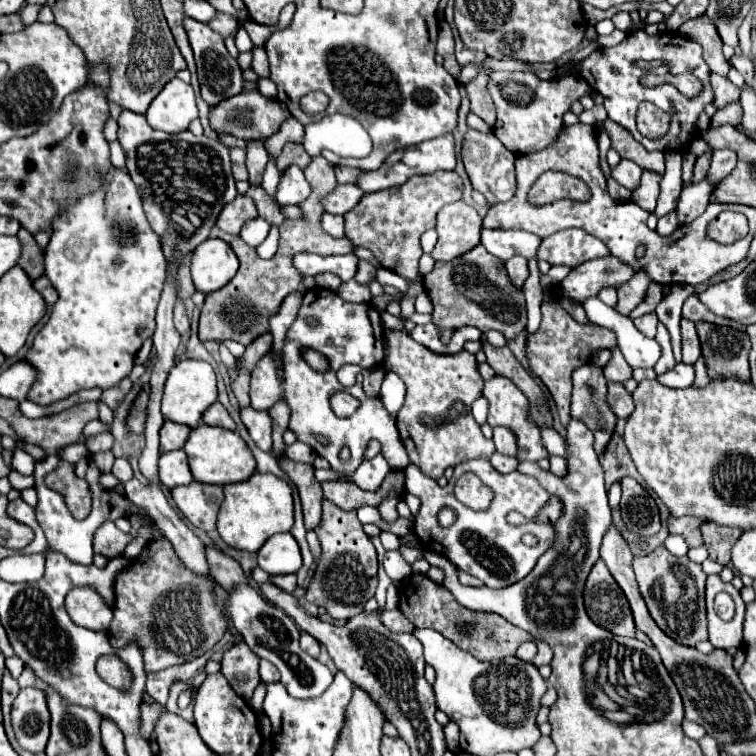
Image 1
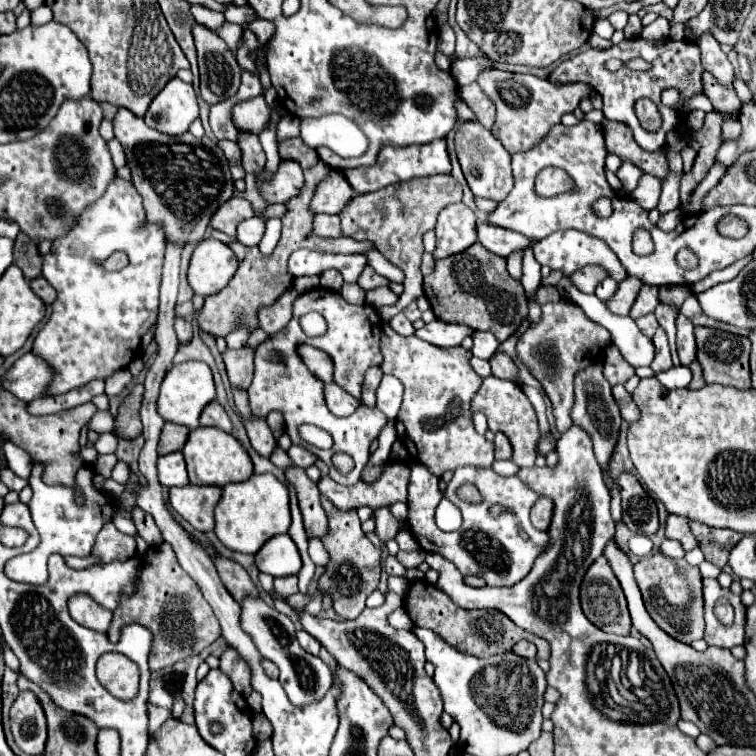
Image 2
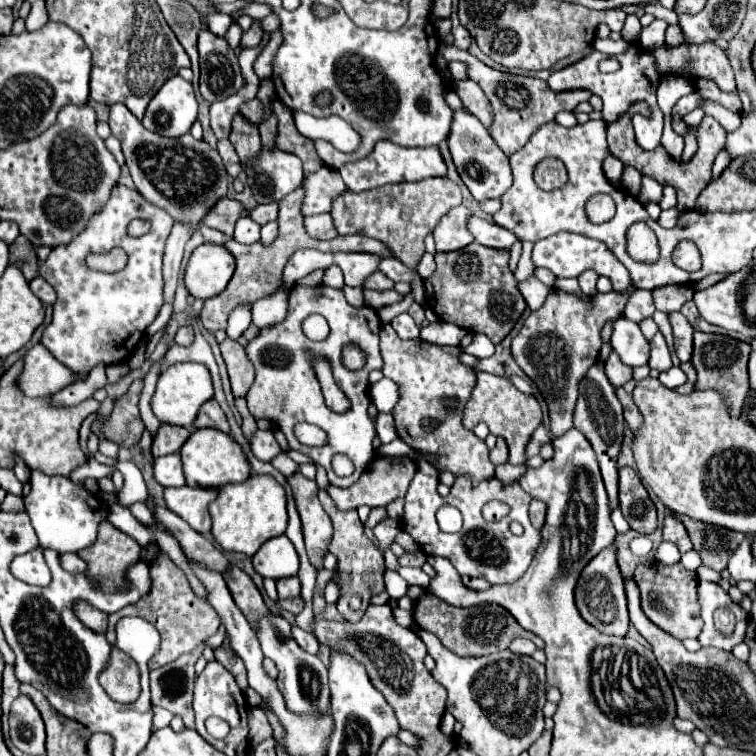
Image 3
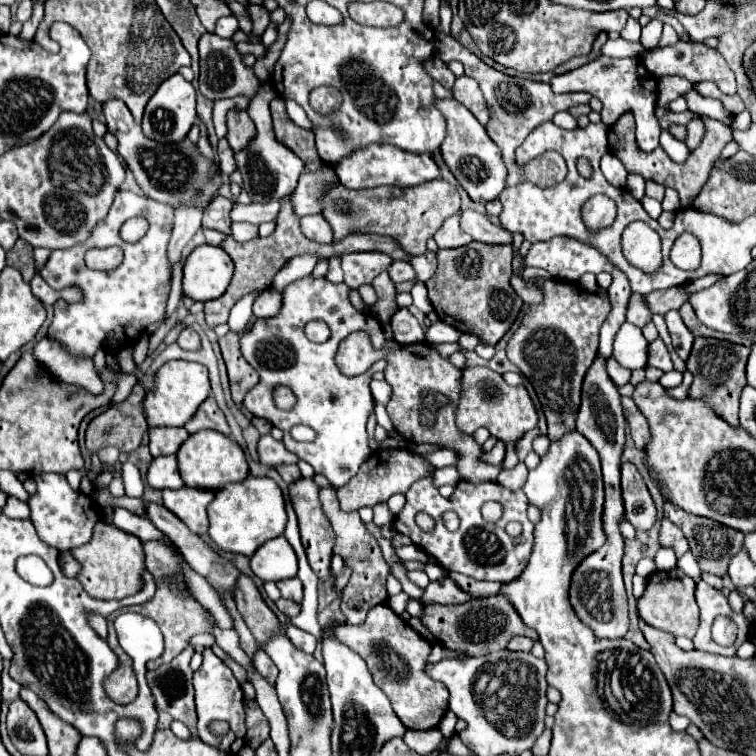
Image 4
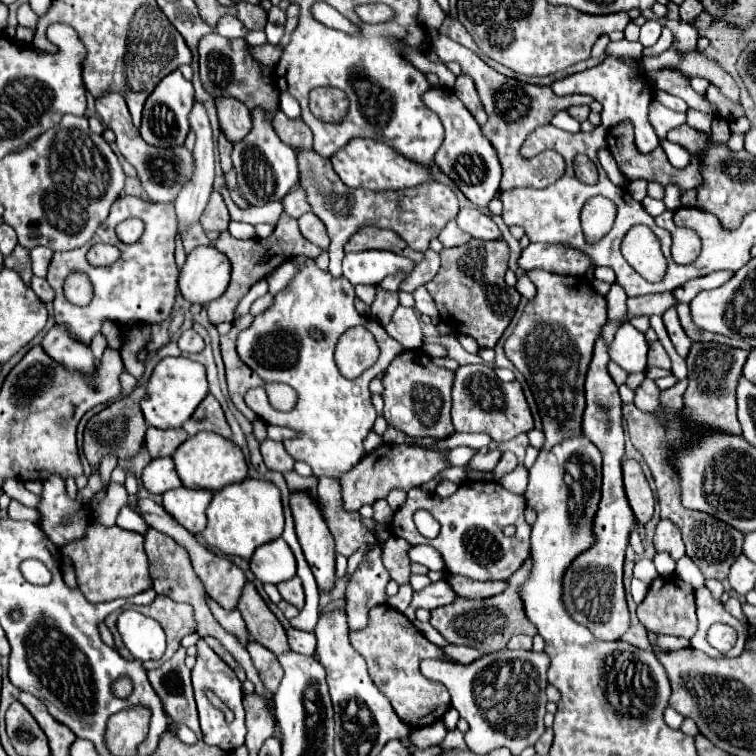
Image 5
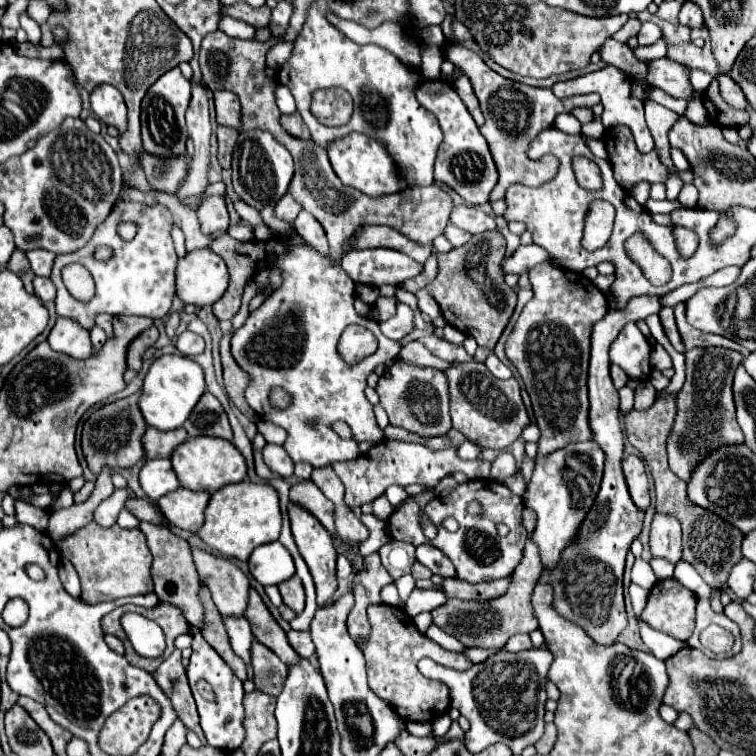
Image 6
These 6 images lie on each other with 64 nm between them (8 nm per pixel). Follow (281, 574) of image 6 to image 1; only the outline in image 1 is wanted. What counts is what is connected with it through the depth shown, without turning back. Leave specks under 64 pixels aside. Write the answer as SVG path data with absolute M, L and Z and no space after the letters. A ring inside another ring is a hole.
M290 532L270 536L258 550L258 566L270 576L298 572L302 566L302 556L294 536Z

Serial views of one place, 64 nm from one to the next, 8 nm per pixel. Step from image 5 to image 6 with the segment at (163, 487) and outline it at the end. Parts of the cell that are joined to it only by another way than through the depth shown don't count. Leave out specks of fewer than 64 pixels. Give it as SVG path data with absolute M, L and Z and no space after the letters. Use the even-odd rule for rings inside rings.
M148 460L140 470L140 486L150 500L160 500L164 494L180 488L170 460Z

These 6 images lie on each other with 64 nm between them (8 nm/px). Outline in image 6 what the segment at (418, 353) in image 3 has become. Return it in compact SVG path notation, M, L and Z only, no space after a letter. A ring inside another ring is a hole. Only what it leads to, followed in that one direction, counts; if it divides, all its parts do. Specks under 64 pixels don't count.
M392 362L382 372L376 392L392 426L400 426L420 436L440 436L452 428L448 412L448 380L442 370L414 368L404 362Z

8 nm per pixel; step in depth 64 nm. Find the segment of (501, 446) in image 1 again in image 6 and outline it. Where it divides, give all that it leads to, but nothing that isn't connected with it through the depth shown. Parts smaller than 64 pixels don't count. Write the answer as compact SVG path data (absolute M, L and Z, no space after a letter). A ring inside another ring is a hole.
M382 440L382 442L374 444L368 452L360 454L356 460L334 462L332 468L338 474L338 478L342 480L342 484L346 486L344 500L348 506L362 506L366 502L372 502L374 498L382 496L390 484L398 484L398 486L420 484L426 488L436 488L444 476L448 476L456 470L464 472L470 480L488 478L488 474L490 474L490 462L484 462L484 460L468 462L468 460L458 458L456 452L434 452L426 446L406 444L406 442L398 442L398 440Z

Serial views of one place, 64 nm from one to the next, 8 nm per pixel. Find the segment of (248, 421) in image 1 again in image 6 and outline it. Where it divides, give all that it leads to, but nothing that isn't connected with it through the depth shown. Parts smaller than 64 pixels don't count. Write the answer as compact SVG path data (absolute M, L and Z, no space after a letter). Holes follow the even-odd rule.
M266 444L264 450L262 450L262 454L264 454L266 466L268 466L274 474L278 474L278 476L282 476L282 478L290 478L290 476L294 474L294 462L290 460L290 456L284 452L282 446Z

